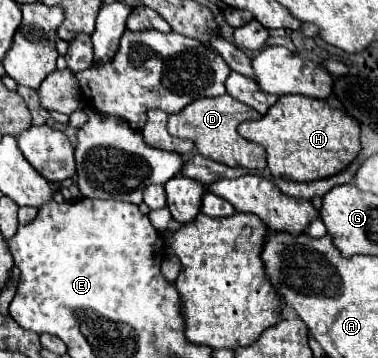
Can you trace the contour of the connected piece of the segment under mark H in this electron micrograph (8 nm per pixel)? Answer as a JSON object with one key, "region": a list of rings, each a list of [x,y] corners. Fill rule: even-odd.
{"region":[[[281,95],[279,101],[257,121],[239,125],[239,133],[267,151],[267,167],[273,177],[289,181],[317,181],[343,171],[361,151],[361,125],[329,107],[323,99],[305,95]]]}

